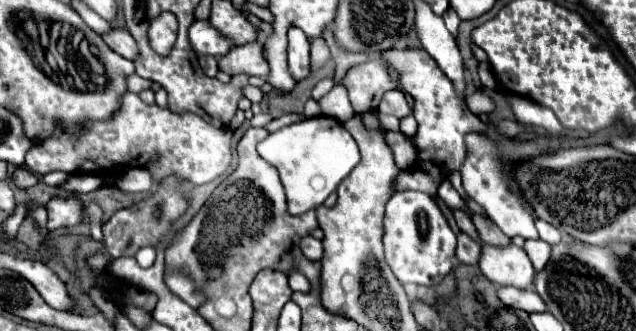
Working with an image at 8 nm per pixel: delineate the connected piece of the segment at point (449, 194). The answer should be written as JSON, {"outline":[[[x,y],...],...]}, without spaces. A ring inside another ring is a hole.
{"outline":[[[444,180],[444,182],[438,186],[438,196],[440,196],[450,208],[462,208],[462,210],[466,210],[466,212],[470,214],[470,210],[468,210],[466,204],[464,204],[464,198],[452,188],[452,184],[450,184],[448,180]]]}

